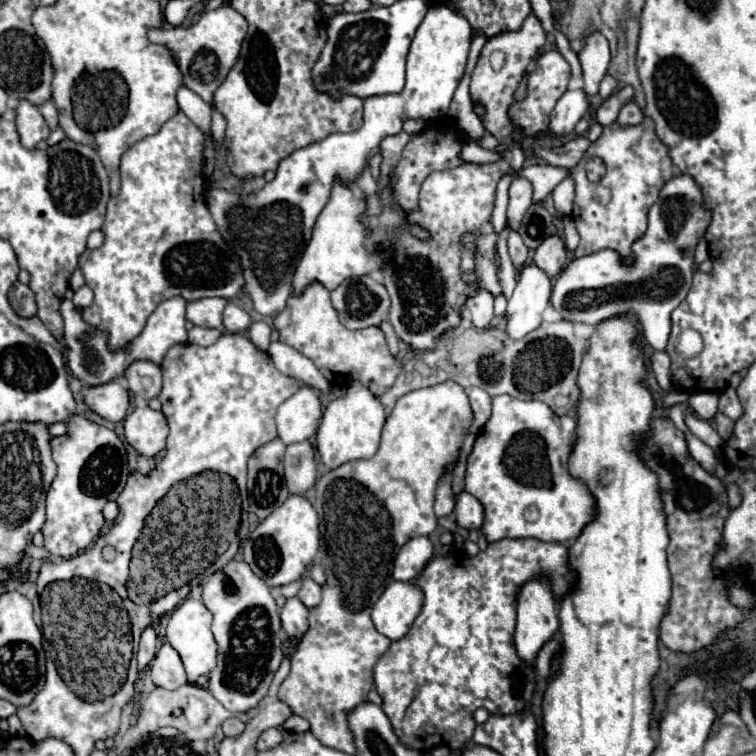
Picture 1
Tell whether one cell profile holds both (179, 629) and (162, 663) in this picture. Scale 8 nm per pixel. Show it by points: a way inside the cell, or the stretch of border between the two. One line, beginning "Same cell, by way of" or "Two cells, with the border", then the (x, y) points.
Two cells, with the border (163, 641), (170, 643), (178, 651), (189, 682)

